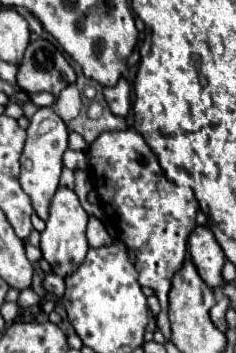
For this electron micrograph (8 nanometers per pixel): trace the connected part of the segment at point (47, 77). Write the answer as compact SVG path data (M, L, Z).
M49 40L31 42L17 66L17 86L27 94L51 92L57 96L69 84L75 84L75 70L65 54Z

